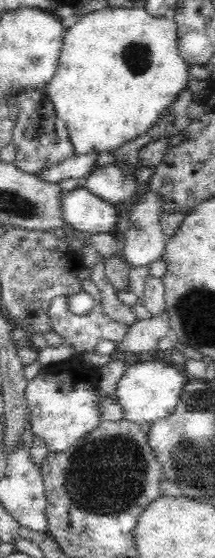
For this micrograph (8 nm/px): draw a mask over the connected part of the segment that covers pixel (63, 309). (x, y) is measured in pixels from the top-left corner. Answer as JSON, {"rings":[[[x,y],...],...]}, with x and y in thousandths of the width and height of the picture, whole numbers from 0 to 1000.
{"rings":[[[414,498],[381,505],[386,520],[437,536],[442,547],[395,565],[353,565],[321,556],[312,534],[293,530],[251,532],[223,550],[219,565],[233,568],[247,591],[270,597],[307,620],[330,620],[349,627],[349,642],[372,643],[381,636],[447,629],[447,618],[465,609],[521,609],[558,613],[563,606],[595,595],[600,584],[577,579],[526,575],[484,557],[474,548],[474,530],[447,509]]]}

